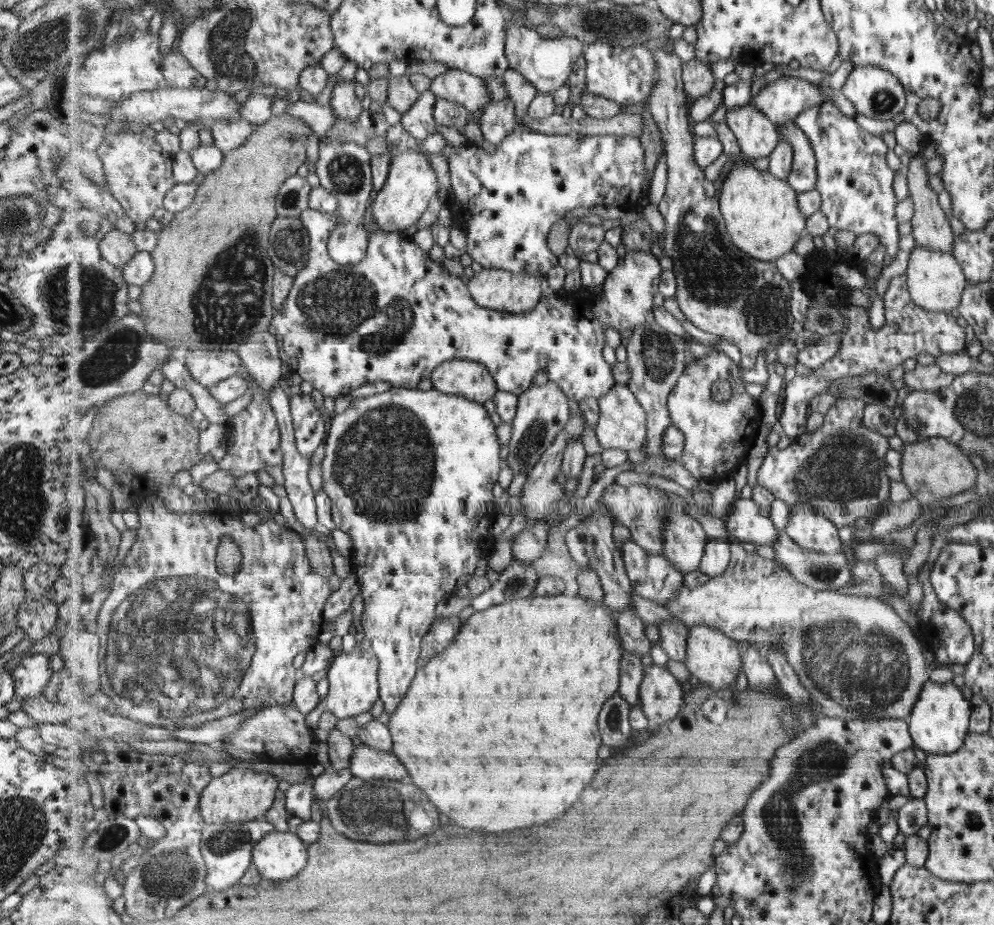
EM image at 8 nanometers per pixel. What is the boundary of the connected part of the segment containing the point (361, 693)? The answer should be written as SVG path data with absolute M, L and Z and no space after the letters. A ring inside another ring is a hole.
M354 649L349 652L340 651L327 670L328 690L321 702L305 714L305 720L309 720L309 729L316 730L319 716L322 712L329 711L336 720L351 719L354 716L369 713L373 704L380 698L380 660L369 649Z

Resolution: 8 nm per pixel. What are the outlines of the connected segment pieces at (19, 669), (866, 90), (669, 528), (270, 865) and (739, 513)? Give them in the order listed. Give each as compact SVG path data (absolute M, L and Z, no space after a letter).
M33 653L21 658L11 672L13 698L21 703L42 696L55 663L52 654Z
M873 65L853 68L841 89L859 114L875 120L893 120L908 105L907 92L900 78L890 70Z
M670 500L664 532L666 557L685 574L699 569L709 540L701 522L689 517L677 500Z
M273 831L265 835L253 851L255 864L262 879L287 880L300 874L309 860L308 844L294 832Z
M752 498L736 499L725 519L727 530L736 542L773 547L781 532L771 517L760 511L760 505Z

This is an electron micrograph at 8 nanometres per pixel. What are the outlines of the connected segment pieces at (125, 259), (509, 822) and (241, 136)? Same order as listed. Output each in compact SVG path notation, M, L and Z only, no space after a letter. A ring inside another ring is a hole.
M117 228L109 230L100 242L100 249L105 260L115 267L124 267L136 255L137 244L130 234Z
M578 594L509 599L487 610L476 611L462 622L459 632L442 653L424 661L424 667L417 671L416 678L400 706L390 715L387 725L394 742L392 752L409 768L413 784L417 784L429 796L429 800L433 800L437 808L441 808L441 812L453 818L459 826L467 826L473 830L481 828L487 832L507 832L555 820L581 798L581 792L587 788L587 784L591 784L599 770L599 748L603 742L597 718L603 710L603 704L620 690L623 658L623 640L613 611Z
M219 119L210 127L213 144L217 145L224 153L241 146L255 130L255 125L243 119Z

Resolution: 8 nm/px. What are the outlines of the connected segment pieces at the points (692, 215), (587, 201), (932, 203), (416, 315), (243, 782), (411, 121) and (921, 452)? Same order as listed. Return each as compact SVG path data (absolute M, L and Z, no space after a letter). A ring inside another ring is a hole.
M656 48L652 51L654 59L658 64L658 69L656 74L658 74L658 81L653 87L651 102L649 103L650 110L654 116L654 119L657 121L657 124L660 126L662 132L663 140L665 140L665 153L668 156L668 185L666 188L665 196L663 200L658 205L660 214L665 222L665 231L663 232L664 240L664 252L668 255L672 262L672 269L675 271L676 279L678 282L678 289L676 294L676 301L680 306L680 310L685 315L685 317L697 328L705 333L709 333L715 336L730 341L733 345L738 347L738 350L741 354L742 367L745 370L753 370L754 366L758 363L759 354L765 350L765 348L770 348L770 346L780 345L780 341L791 332L793 328L793 322L796 322L792 312L792 284L789 280L783 278L783 274L777 270L777 266L773 262L762 261L756 258L753 258L749 253L743 252L738 246L735 246L735 252L725 252L727 244L731 244L731 238L727 238L727 230L723 230L723 236L719 240L719 248L717 248L717 234L719 234L719 222L723 220L721 218L722 212L719 212L719 199L717 198L717 190L715 190L715 182L707 180L705 172L701 170L701 165L697 164L695 155L694 155L694 144L695 138L694 132L692 131L693 122L689 117L689 98L683 91L683 60L675 54L675 52L667 52L661 48Z
M517 126L514 131L505 138L505 140L497 145L495 153L487 152L477 144L469 145L451 145L448 144L443 149L442 153L449 164L450 169L450 186L455 198L446 210L451 213L453 223L462 227L467 234L467 249L465 252L470 258L478 262L485 269L505 269L516 273L543 273L547 276L548 272L559 264L559 258L556 253L549 250L548 236L552 230L552 226L560 221L567 212L575 210L575 208L583 208L589 206L629 206L635 207L638 205L642 192L646 188L648 182L648 170L646 169L646 150L642 140L631 135L595 135L581 136L569 135L545 135L536 130L531 130L524 126Z
M914 153L906 172L910 197L913 199L911 233L914 244L951 253L954 236L948 219L937 203L939 196L929 187L925 162L919 153Z
M306 208L299 217L281 217L278 216L271 229L271 246L269 246L269 256L278 270L286 272L294 277L294 285L288 293L287 303L283 305L281 312L278 312L272 322L270 333L276 338L279 346L280 356L283 362L295 368L295 373L303 380L311 383L313 387L320 391L323 396L329 396L333 399L341 394L350 394L351 391L364 387L367 384L383 381L388 382L392 387L404 389L417 389L419 382L426 378L431 378L442 363L447 363L451 359L470 360L480 362L495 378L498 391L509 391L522 395L533 386L535 374L539 371L547 372L549 381L559 384L559 388L568 394L568 398L575 402L581 402L585 398L603 398L609 391L616 386L616 378L613 375L613 366L609 366L603 358L603 348L605 348L605 327L613 328L619 332L621 330L634 331L635 328L641 328L643 324L653 324L656 322L656 307L653 304L653 296L660 292L660 282L663 274L661 262L657 256L650 252L627 250L625 255L620 257L618 265L609 273L604 284L604 291L601 294L583 289L582 291L571 291L565 298L557 297L557 293L552 298L541 300L535 309L525 314L513 314L511 312L495 312L489 308L483 308L473 300L472 292L458 275L452 275L443 261L432 258L430 251L426 252L419 248L411 238L407 238L402 232L385 232L376 230L372 233L368 246L368 255L357 264L343 265L339 264L328 251L328 242L336 230L337 223L340 223L336 213L321 212L320 209Z
M242 766L231 768L224 775L211 780L209 786L203 790L201 796L203 821L206 825L227 822L241 824L263 818L275 804L279 783L273 774L265 771L256 772Z
M429 90L420 93L420 99L415 106L402 115L402 126L416 140L429 138L431 134L438 132L438 124L435 120L435 104L438 101L436 94Z
M931 438L917 444L905 445L901 454L900 470L904 484L909 488L911 496L921 504L929 504L957 492L962 493L975 484L977 470L967 454L945 439Z

